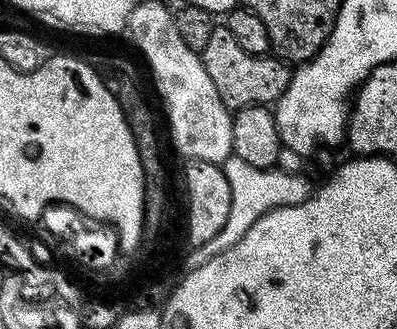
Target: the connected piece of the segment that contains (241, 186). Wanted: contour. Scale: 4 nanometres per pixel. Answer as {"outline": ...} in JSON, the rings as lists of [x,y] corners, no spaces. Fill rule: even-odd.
{"outline":[[[232,155],[225,161],[223,167],[227,186],[231,186],[231,214],[223,230],[219,230],[219,234],[215,234],[213,239],[211,248],[217,254],[226,252],[239,238],[243,238],[243,234],[251,230],[254,222],[272,208],[295,206],[311,195],[311,187],[309,188],[308,182],[303,177],[296,176],[293,172],[280,172],[280,167],[277,166],[271,168],[251,166],[251,162],[243,162],[243,158]]]}

